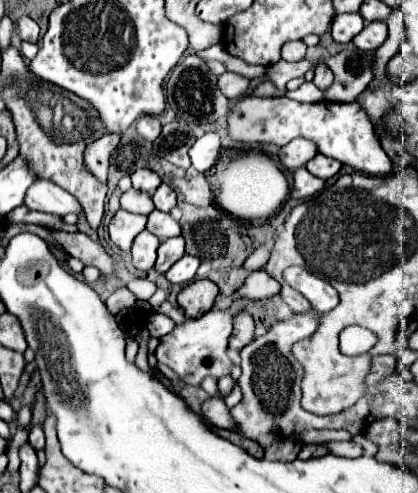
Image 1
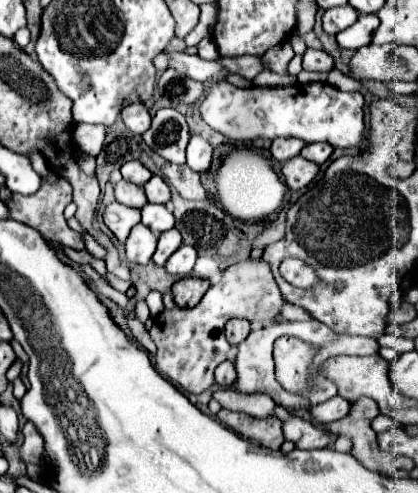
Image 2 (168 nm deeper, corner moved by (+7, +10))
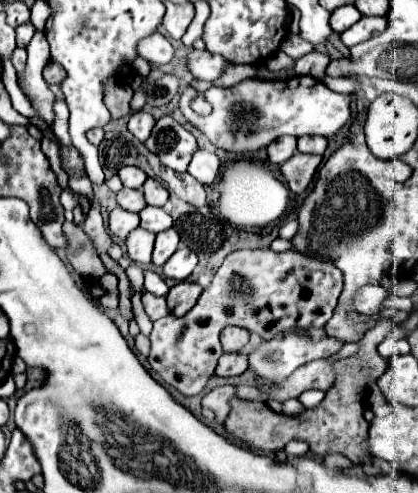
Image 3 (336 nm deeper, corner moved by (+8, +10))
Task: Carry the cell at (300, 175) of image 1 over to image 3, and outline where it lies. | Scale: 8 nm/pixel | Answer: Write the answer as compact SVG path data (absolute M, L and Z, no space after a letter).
M295 153L289 161L281 165L281 175L287 181L287 187L293 193L303 193L309 183L313 181L313 175L321 163L319 155L305 155L305 153Z

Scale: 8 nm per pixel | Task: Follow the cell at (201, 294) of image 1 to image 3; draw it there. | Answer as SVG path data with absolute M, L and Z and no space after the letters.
M181 281L177 285L173 285L167 293L167 305L169 305L169 311L177 317L185 315L199 299L203 287L197 285L197 283L189 283L189 281Z

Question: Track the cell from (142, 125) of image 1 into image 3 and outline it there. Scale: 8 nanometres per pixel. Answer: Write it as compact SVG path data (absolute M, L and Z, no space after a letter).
M131 111L131 117L129 117L127 127L129 127L129 131L131 131L139 141L145 141L145 139L149 137L153 125L155 125L153 115L149 115L149 113L145 113L145 111Z

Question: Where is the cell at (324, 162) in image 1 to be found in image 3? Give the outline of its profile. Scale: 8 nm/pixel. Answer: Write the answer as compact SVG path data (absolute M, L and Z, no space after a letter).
M301 137L297 149L309 155L323 155L327 149L327 139L325 137Z

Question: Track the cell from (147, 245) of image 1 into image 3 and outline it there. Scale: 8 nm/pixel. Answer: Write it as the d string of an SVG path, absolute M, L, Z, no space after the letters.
M137 227L137 229L133 229L129 233L125 243L127 243L127 253L129 253L131 261L141 263L141 265L149 265L151 263L155 233L149 233L149 231Z

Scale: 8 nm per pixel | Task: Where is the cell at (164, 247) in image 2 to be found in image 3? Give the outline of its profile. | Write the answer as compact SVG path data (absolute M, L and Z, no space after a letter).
M175 229L161 231L155 239L155 249L153 249L153 263L163 265L179 247L179 233Z

